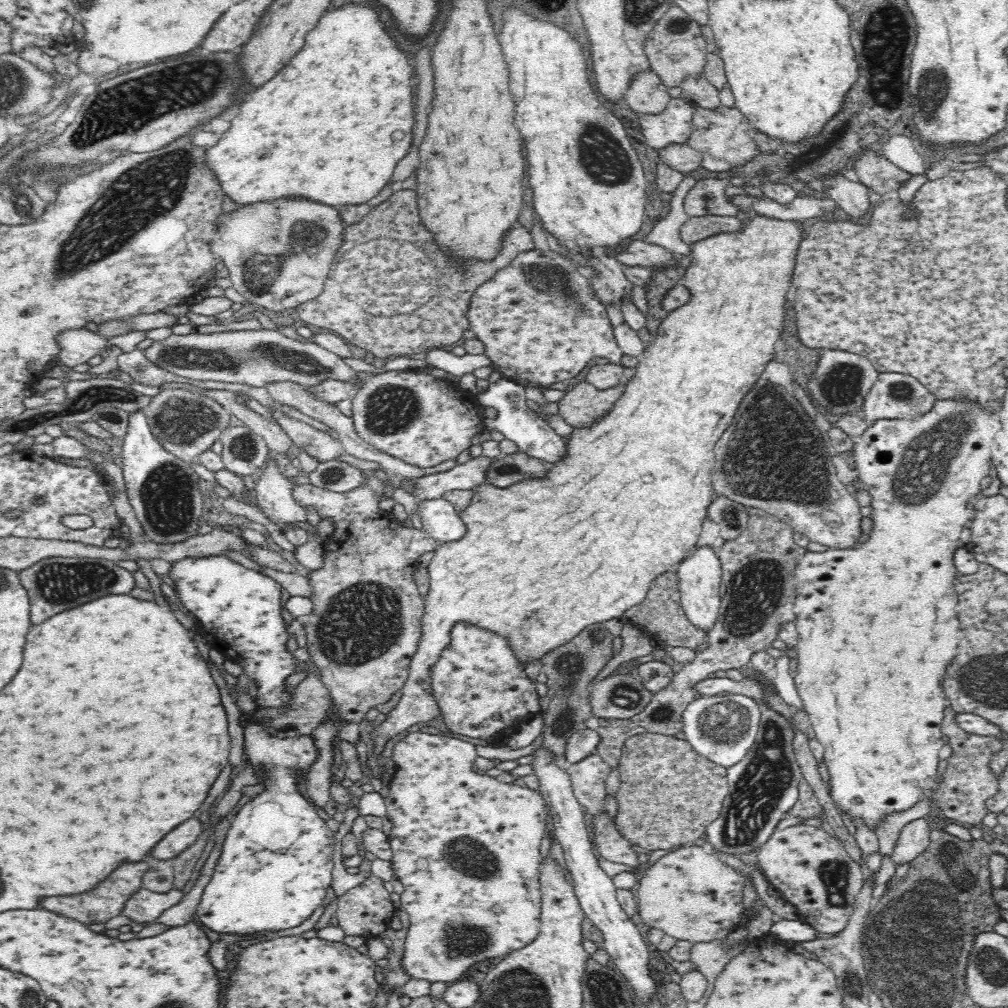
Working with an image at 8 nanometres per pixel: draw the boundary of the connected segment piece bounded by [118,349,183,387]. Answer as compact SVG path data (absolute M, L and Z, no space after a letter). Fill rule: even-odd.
M136 349L118 356L120 369L127 373L134 382L144 386L160 387L165 382L179 383L183 379L164 369L160 369L146 357L146 350Z

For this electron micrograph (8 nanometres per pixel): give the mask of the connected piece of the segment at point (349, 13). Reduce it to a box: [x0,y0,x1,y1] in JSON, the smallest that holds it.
[206,4,414,206]

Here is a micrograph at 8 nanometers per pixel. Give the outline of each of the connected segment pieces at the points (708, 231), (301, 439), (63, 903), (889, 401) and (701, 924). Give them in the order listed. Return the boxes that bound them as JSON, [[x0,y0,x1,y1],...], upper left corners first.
[[680,216,740,244],[273,412,345,462],[38,862,149,925],[864,373,937,422],[637,846,745,944]]

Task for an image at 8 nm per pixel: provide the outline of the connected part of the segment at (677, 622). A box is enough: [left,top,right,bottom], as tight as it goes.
[621,570,708,651]

